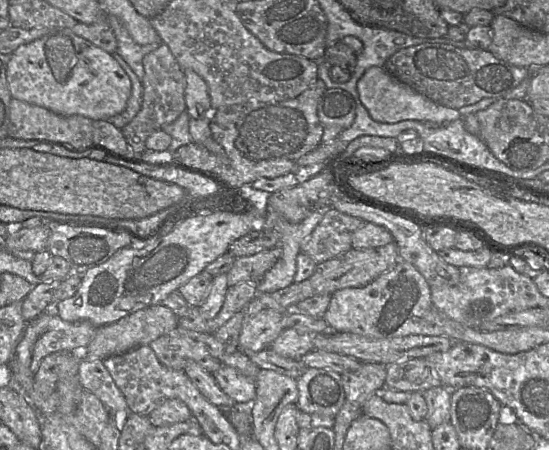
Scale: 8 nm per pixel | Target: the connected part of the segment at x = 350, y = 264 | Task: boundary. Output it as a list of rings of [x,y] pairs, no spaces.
[[[395,241],[381,247],[356,249],[338,255],[325,262],[318,263],[313,274],[302,282],[293,282],[288,287],[271,293],[259,294],[260,301],[268,308],[280,313],[293,310],[295,305],[307,298],[320,294],[332,294],[349,287],[361,287],[369,284],[399,262],[398,247]]]

